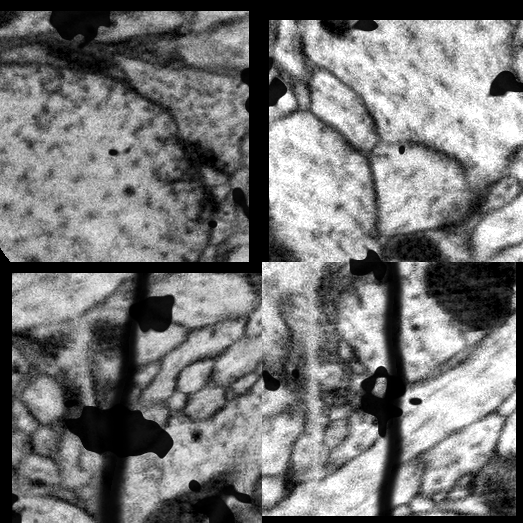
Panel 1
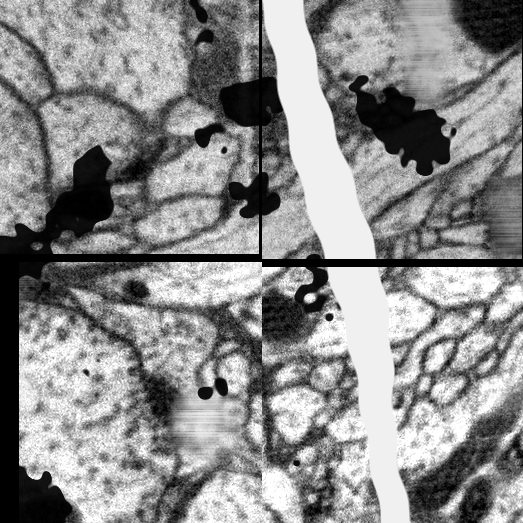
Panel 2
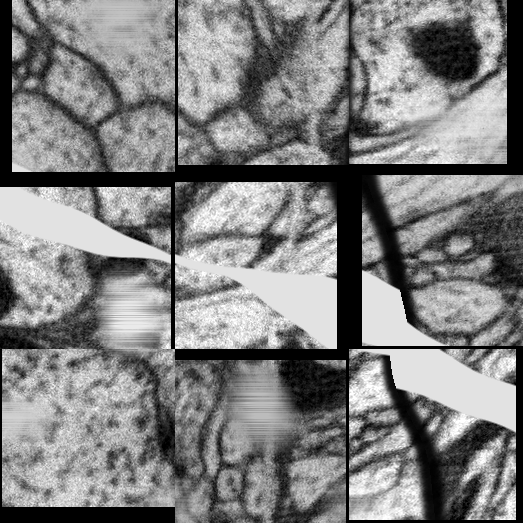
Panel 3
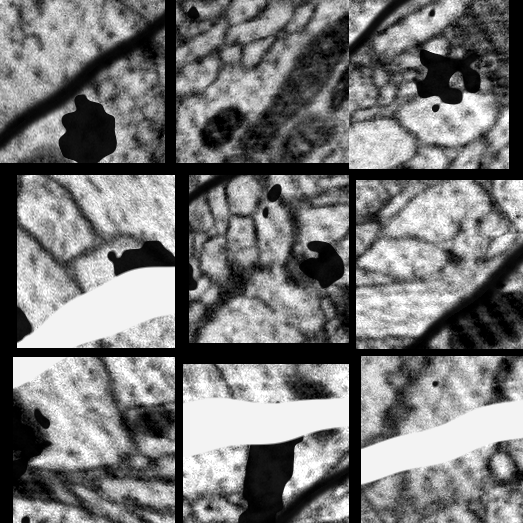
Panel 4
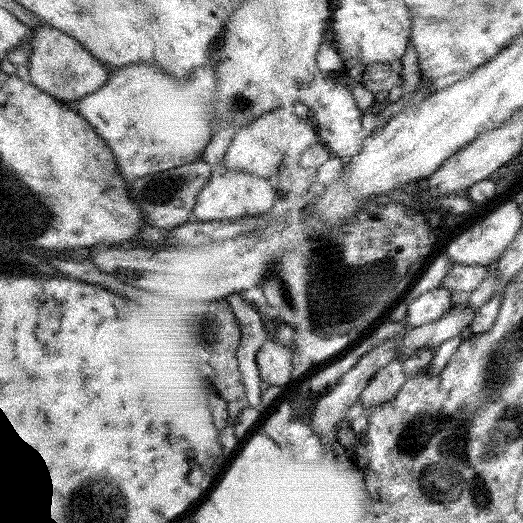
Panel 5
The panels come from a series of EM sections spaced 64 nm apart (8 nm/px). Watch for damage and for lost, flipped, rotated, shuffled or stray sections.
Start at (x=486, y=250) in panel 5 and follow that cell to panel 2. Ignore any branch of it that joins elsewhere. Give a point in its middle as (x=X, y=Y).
(x=451, y=280)

